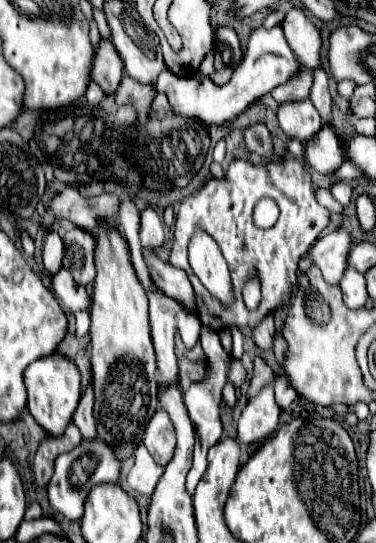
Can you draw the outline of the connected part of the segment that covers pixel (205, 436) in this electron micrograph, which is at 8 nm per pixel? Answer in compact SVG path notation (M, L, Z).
M202 326L202 332L200 332L200 344L202 344L202 350L210 362L210 370L208 370L208 376L202 380L202 382L196 382L192 384L186 392L184 392L184 404L186 404L186 410L188 410L188 416L192 420L192 426L194 426L194 458L192 458L192 468L188 472L188 478L186 478L186 488L188 492L194 492L198 480L204 476L206 472L206 454L208 450L218 444L220 436L222 436L222 422L220 422L220 404L222 404L222 388L224 384L228 382L228 354L222 350L220 346L220 340L218 340L218 334L212 330L212 328L206 328Z

